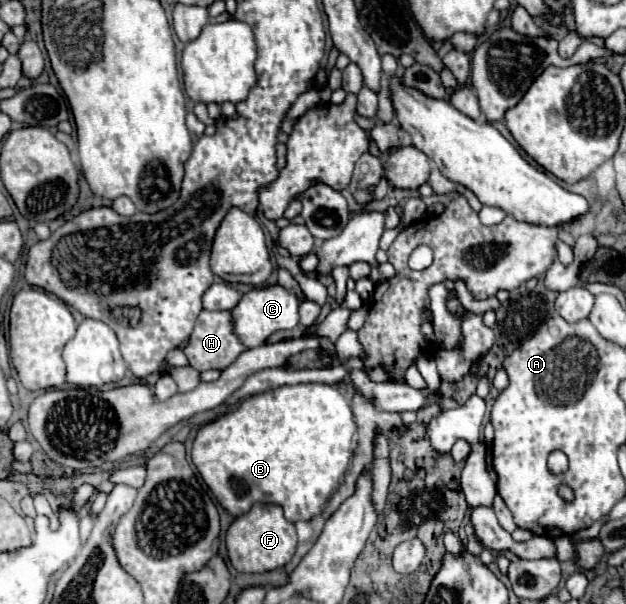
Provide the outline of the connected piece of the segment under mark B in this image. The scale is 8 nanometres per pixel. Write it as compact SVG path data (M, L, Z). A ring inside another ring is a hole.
M327 384L279 386L243 400L239 408L203 426L193 440L191 458L203 482L231 516L249 512L255 502L267 502L281 506L289 522L311 520L321 512L323 500L329 498L337 480L347 470L355 430L351 406L337 388Z

